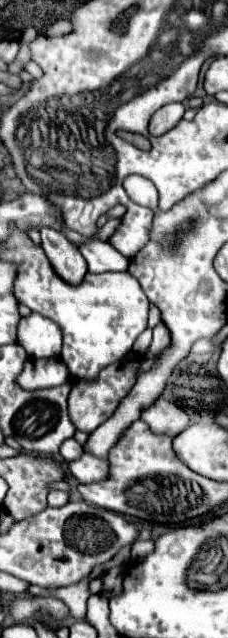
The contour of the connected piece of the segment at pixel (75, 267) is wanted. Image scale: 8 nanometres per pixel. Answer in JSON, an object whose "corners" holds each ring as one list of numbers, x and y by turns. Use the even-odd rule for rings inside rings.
{"corners":[[49,227,41,229,41,247,53,267,53,271,65,279,65,283,69,285,77,285,81,283,81,279,87,273,87,263,83,259,83,255,79,253,79,249,59,231,53,231]]}

